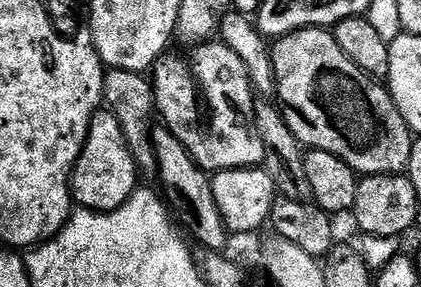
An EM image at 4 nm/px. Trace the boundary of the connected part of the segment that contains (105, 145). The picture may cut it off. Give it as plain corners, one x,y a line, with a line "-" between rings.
98,111
93,117
89,134
85,140
85,146
79,155
77,165
73,169
71,192
76,204
82,209
92,209
94,213
115,211
123,203
127,203
129,196
139,188
137,179
139,180
137,163
129,150
127,139
124,138
123,127
120,126
119,119
110,111

